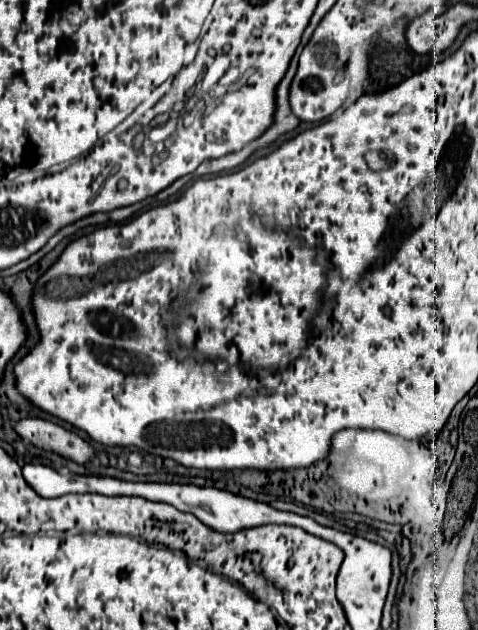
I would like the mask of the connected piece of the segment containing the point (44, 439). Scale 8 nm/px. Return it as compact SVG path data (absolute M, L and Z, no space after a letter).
M34 418L22 420L16 424L16 432L22 438L30 440L32 444L46 446L78 464L94 458L94 450L88 442L84 442L80 436L76 436L48 420L34 420Z

